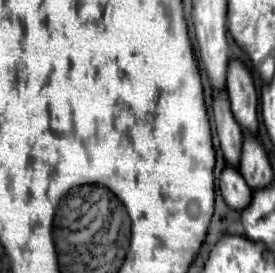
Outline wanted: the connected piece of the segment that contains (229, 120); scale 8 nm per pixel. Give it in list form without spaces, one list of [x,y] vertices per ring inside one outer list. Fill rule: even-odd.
[[[225,90],[213,94],[213,118],[215,118],[217,136],[219,136],[221,150],[223,150],[227,164],[239,166],[243,130],[239,128],[235,116],[231,116],[231,104],[227,104],[227,92]]]

